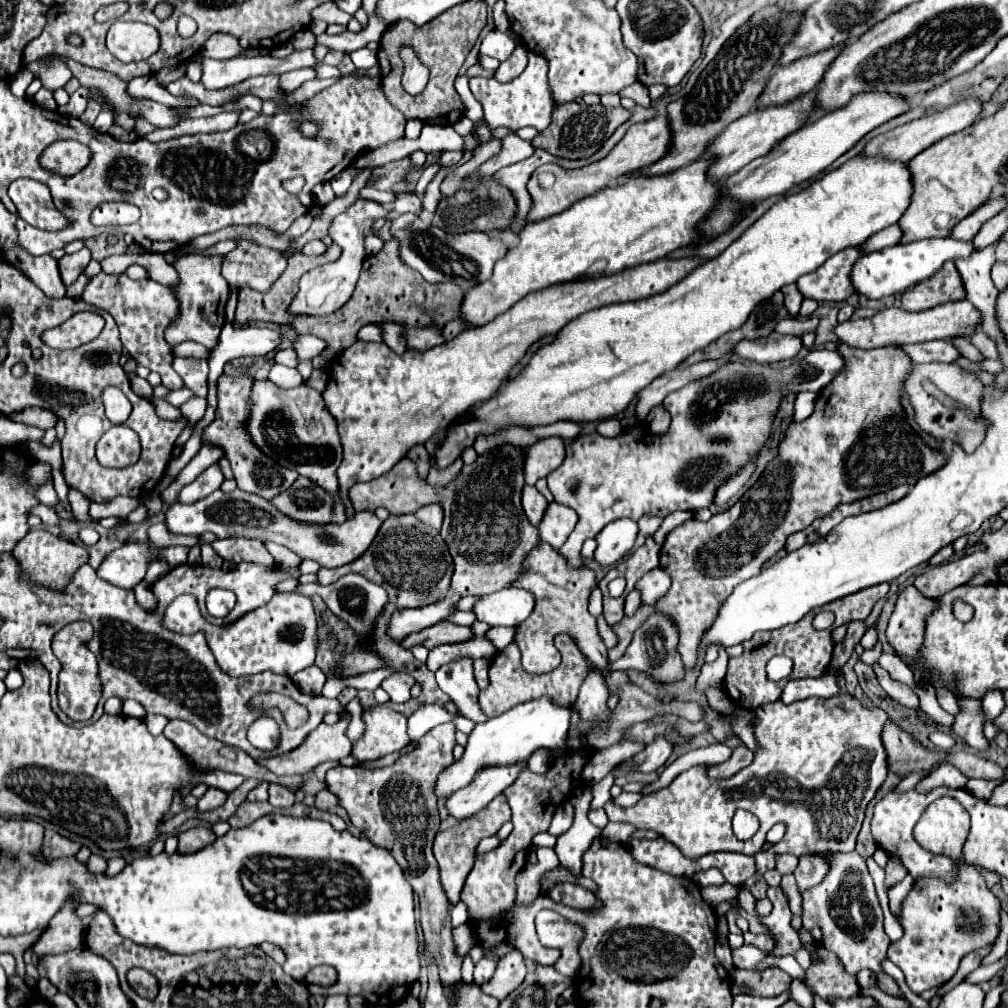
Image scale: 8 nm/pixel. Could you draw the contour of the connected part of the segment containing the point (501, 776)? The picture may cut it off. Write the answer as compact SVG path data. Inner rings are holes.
M527 761L519 765L511 765L507 769L483 769L479 777L475 777L475 783L467 785L467 789L459 789L459 793L453 793L445 807L451 817L457 821L473 817L479 809L487 807L501 791L511 785L511 781L519 775L521 769L527 767Z

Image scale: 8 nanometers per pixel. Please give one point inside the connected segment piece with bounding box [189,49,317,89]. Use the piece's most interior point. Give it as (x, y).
(216, 74)

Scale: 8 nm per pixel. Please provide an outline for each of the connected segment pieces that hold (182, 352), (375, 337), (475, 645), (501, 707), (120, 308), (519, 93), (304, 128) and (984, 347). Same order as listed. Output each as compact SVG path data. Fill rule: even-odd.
M183 341L181 345L173 347L173 355L177 355L177 357L199 357L199 359L207 359L207 347L201 347L195 341Z
M365 325L365 327L359 331L357 337L363 339L363 341L377 341L377 343L381 343L381 341L383 341L383 329L377 327L377 325Z
M471 637L471 657L479 659L479 657L491 657L497 649L483 637Z
M557 635L555 637L555 645L563 657L561 665L557 669L553 669L551 673L543 673L543 675L533 675L527 673L521 667L519 661L519 651L515 649L515 645L507 645L503 651L497 651L497 655L491 659L489 665L489 685L487 689L483 689L479 693L479 705L481 710L489 717L496 717L505 713L507 709L525 703L525 701L533 701L539 697L549 697L555 705L561 707L571 707L575 703L575 697L579 693L581 683L585 681L589 669L593 667L591 661L587 661L587 657L583 657L583 653L577 649L577 645L571 641L571 637L567 635Z
M99 273L91 279L91 283L85 289L85 303L107 311L115 319L115 323L119 325L123 349L137 361L137 365L157 371L163 379L161 383L171 391L183 387L183 379L171 367L173 361L171 347L167 345L167 341L163 341L163 329L167 327L167 321L175 317L175 297L171 297L169 287L153 279L133 281L125 273L121 275Z
M529 51L529 65L527 69L509 83L499 83L497 79L485 79L485 77L473 77L469 79L469 87L475 95L475 99L483 105L483 115L489 123L489 127L535 127L537 131L545 129L551 123L551 113L555 107L553 93L547 81L547 61L533 51Z
M299 121L299 133L303 133L305 137L315 139L315 137L319 137L319 131L321 131L319 123L315 123L315 121Z
M979 329L971 335L971 343L981 351L983 357L991 357L991 359L997 359L997 357L999 357L999 355L997 355L997 347L995 347L995 343L993 343L987 335L979 333Z

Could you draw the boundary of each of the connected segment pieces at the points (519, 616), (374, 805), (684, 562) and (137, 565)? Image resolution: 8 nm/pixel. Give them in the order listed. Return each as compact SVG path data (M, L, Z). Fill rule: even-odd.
M511 587L481 597L471 611L475 613L477 621L485 621L487 625L513 627L529 617L533 605L535 599L531 597L531 593Z
M445 723L431 729L417 741L417 747L411 753L401 755L393 765L383 769L361 769L337 765L327 771L325 785L337 795L341 807L349 813L351 823L367 835L373 845L385 847L395 861L401 865L407 881L419 897L421 907L421 927L425 933L427 961L433 953L439 961L441 981L449 1005L455 1003L455 989L461 979L461 959L453 955L451 923L447 919L447 897L439 881L439 867L431 853L433 837L439 831L439 811L437 797L433 795L433 783L439 775L439 769L445 769L453 761L455 747L455 725Z
M839 345L839 353L847 357L847 373L839 373L827 389L821 391L815 411L797 423L791 423L785 439L779 445L779 453L767 463L759 481L745 491L745 495L727 511L713 515L709 521L689 519L675 527L661 549L661 567L671 575L673 585L669 593L655 605L659 611L671 615L679 627L679 653L685 667L695 665L695 649L703 631L715 621L719 605L731 595L731 589L745 579L761 573L761 567L785 545L785 539L809 527L815 519L825 517L841 503L853 503L863 497L883 493L897 485L915 485L921 477L937 471L947 461L947 451L941 447L929 447L923 437L907 423L907 413L901 405L901 385L911 373L909 357L899 353L899 347L883 349L855 349Z
M129 541L129 543L125 543L121 549L111 551L111 553L103 559L103 563L101 563L99 569L97 569L97 575L99 575L103 581L111 583L111 585L117 585L117 587L123 587L123 589L135 589L135 585L145 579L149 565L151 565L153 561L163 561L163 557L161 557L157 551L159 551L159 547L157 547L155 543L151 543L151 541Z

